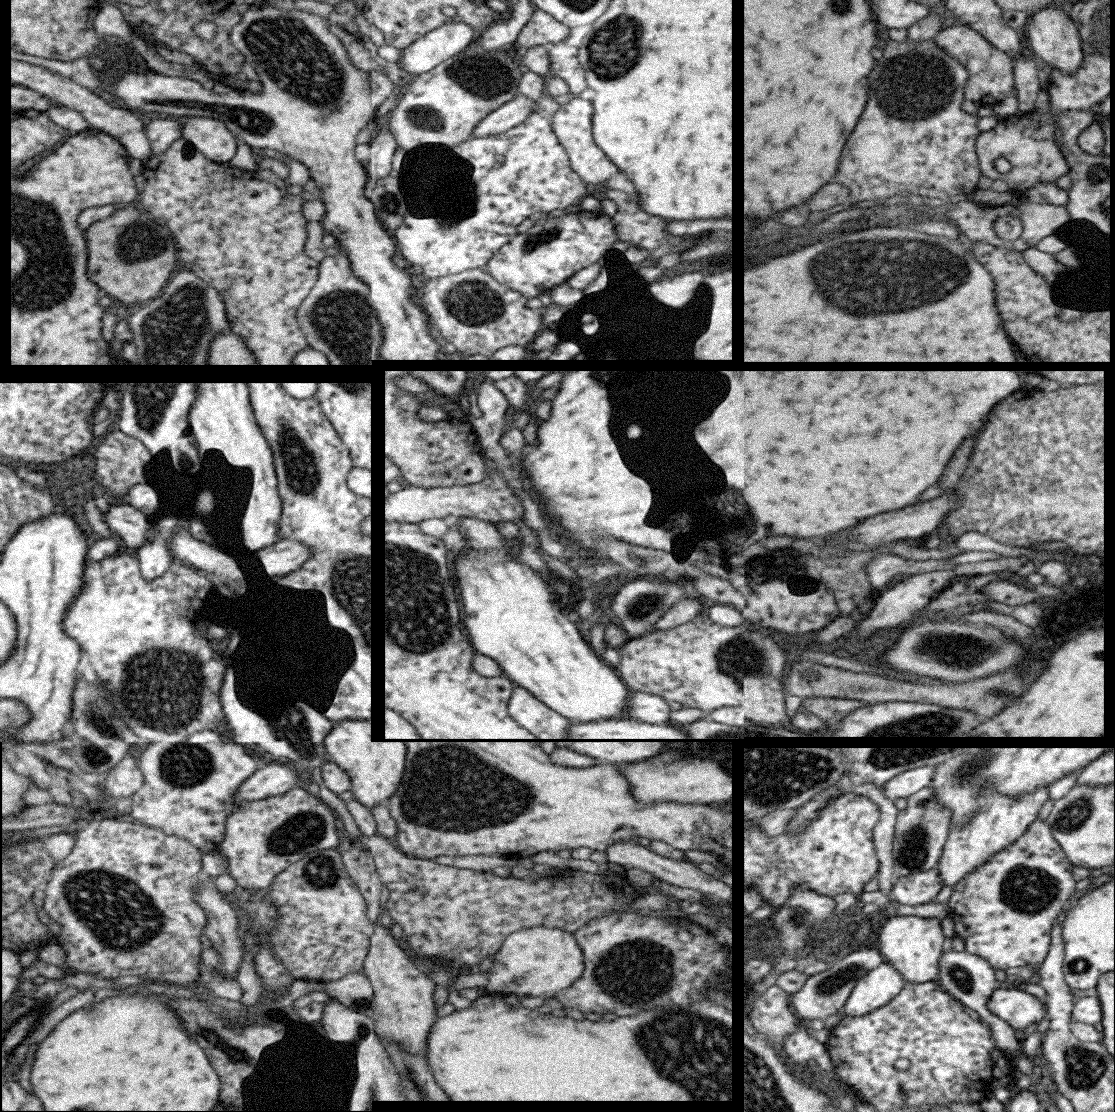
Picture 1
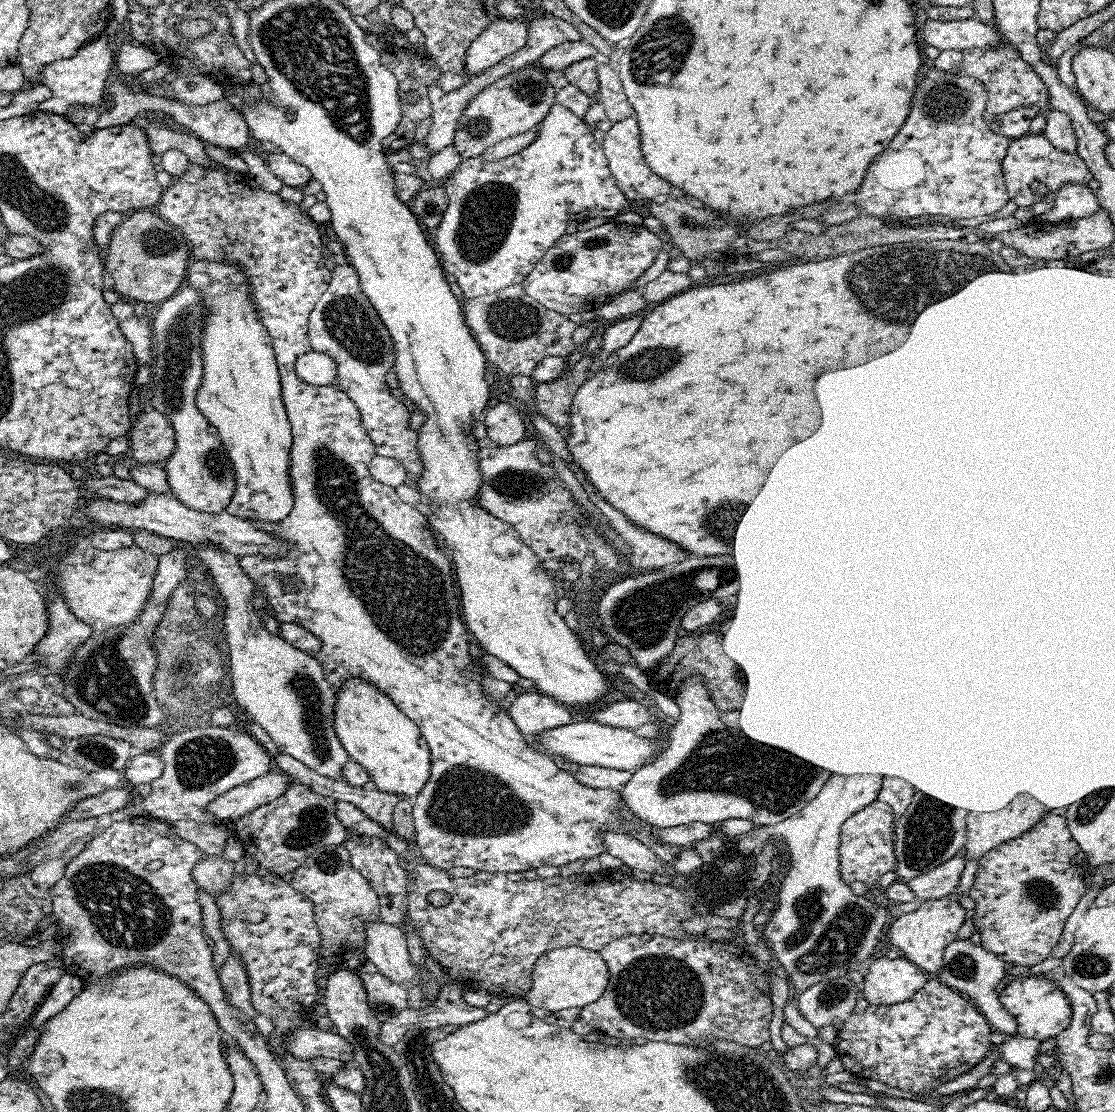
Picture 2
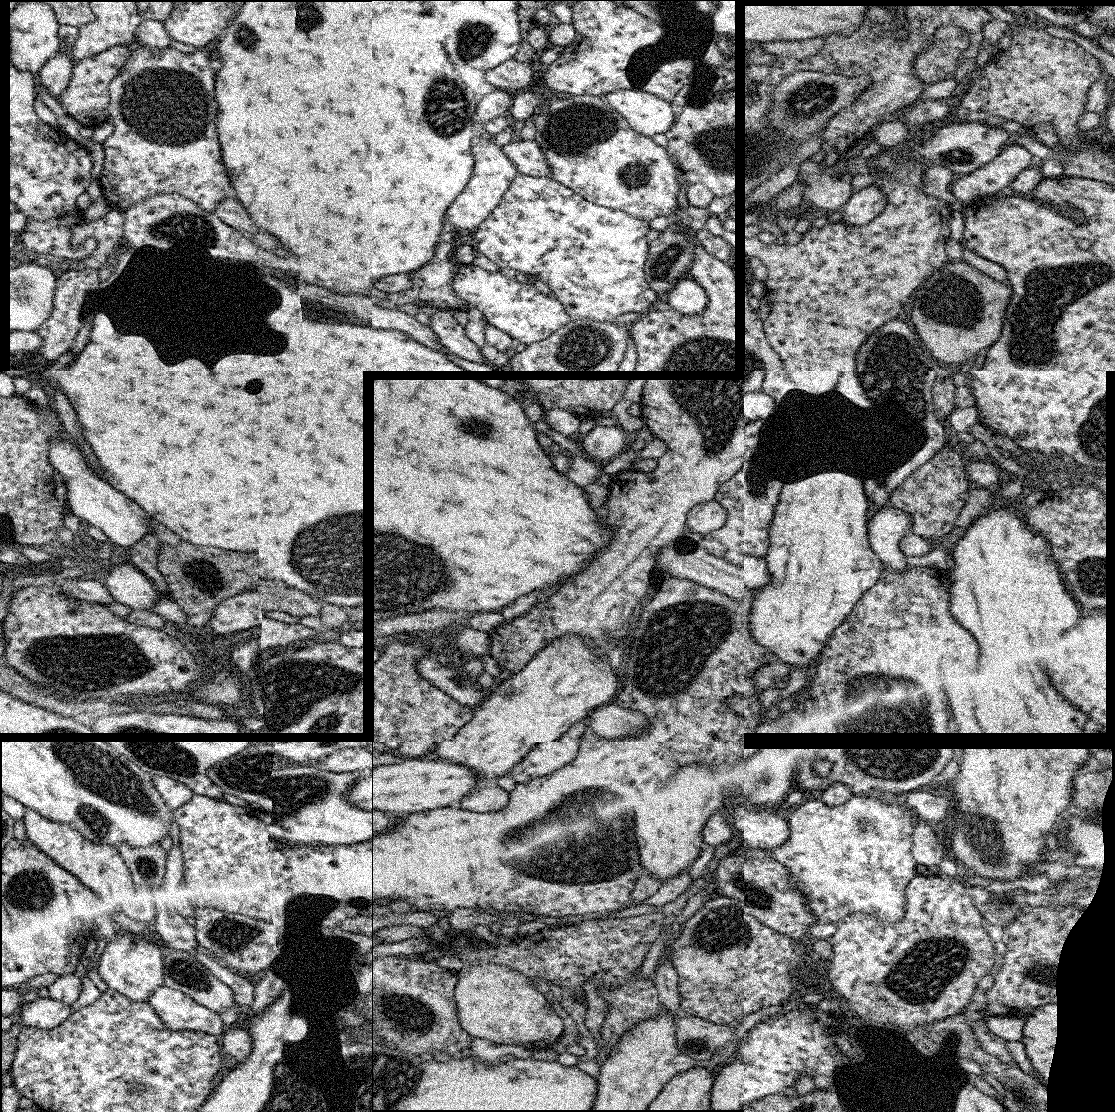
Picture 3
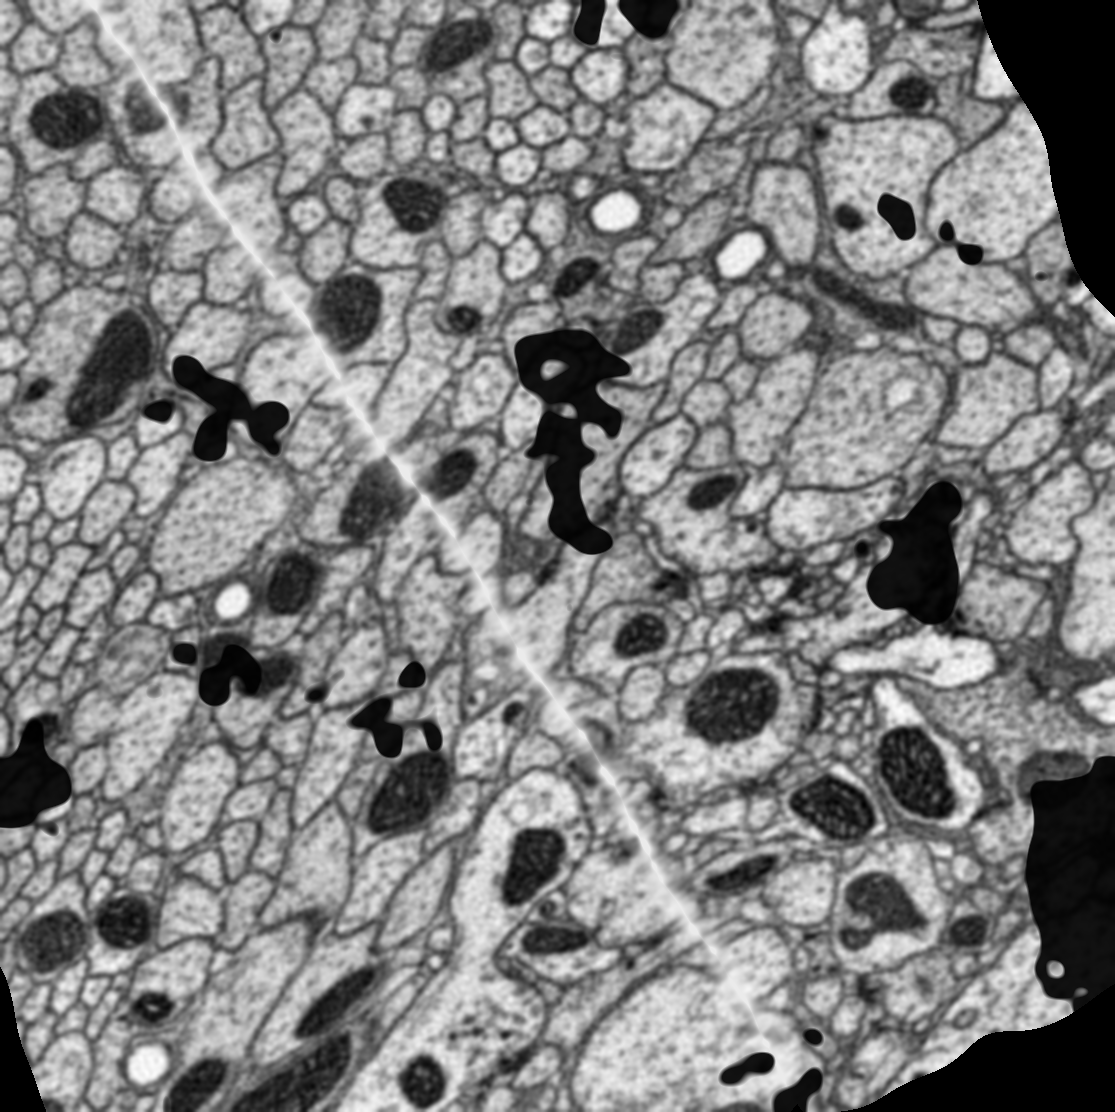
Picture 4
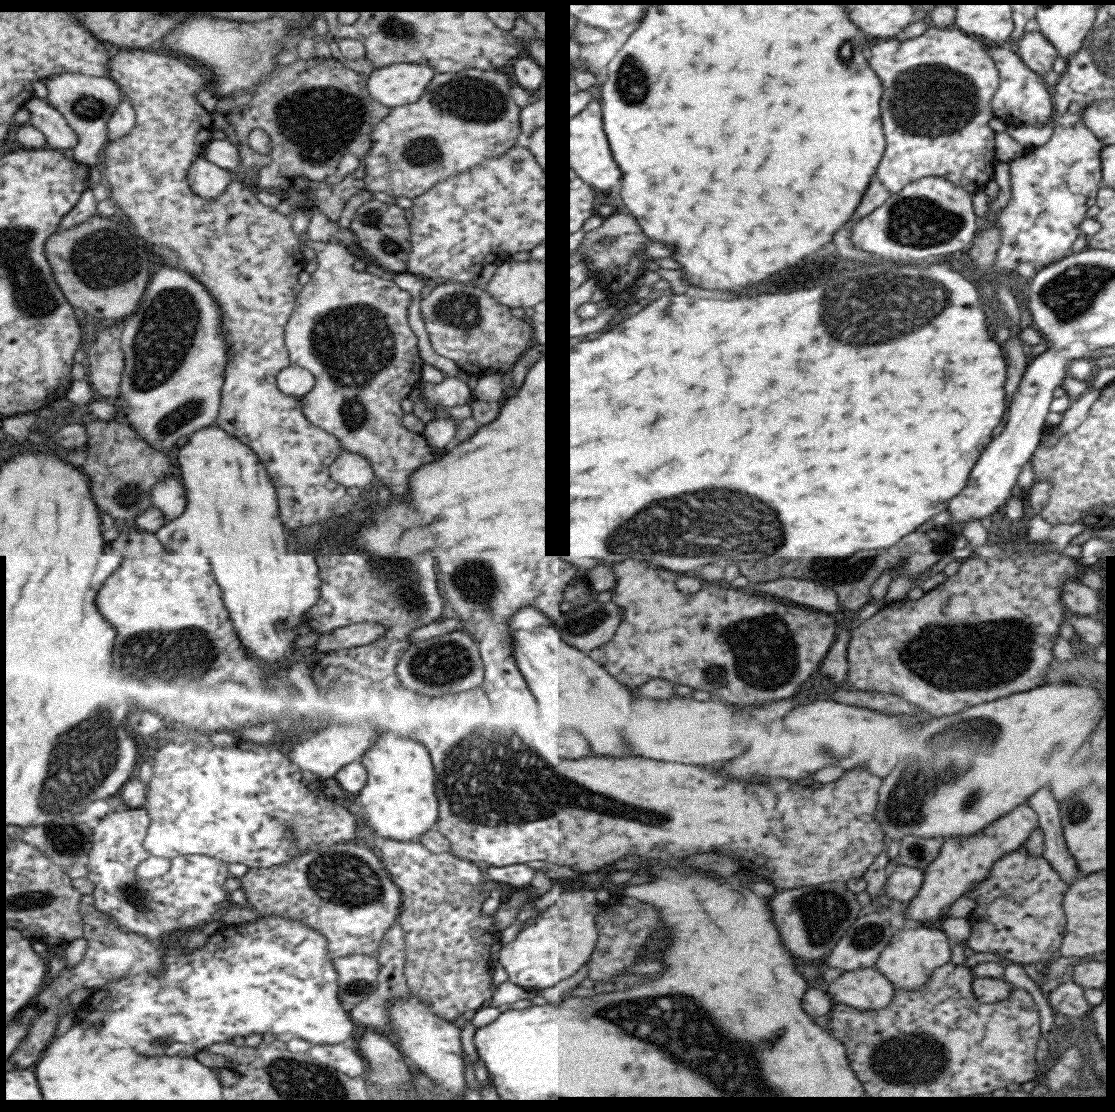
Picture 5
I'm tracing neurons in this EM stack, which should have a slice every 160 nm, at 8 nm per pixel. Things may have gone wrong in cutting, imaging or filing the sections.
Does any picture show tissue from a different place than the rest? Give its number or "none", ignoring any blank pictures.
4

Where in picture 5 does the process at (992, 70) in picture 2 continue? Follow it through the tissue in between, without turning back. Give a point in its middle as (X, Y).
(1021, 99)

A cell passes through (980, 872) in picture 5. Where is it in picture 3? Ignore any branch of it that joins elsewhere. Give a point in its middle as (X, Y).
(102, 868)

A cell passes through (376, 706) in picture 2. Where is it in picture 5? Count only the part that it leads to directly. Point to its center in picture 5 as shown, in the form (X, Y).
(399, 797)

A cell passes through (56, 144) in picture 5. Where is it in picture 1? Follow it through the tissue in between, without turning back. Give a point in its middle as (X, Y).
(126, 127)

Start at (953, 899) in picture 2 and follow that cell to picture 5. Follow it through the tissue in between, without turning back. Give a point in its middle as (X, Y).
(913, 953)

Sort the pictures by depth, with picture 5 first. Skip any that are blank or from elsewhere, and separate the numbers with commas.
5, 3, 1, 2

